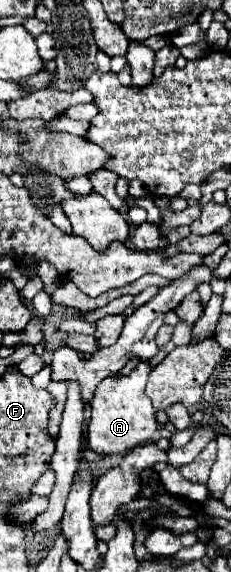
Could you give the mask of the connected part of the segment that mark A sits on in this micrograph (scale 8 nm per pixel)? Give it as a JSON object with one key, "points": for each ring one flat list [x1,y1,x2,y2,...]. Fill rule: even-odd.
{"points":[[158,353,154,359,138,363,136,369,132,369,132,373,128,375,114,373,112,377,106,377,104,381,100,381,100,385,96,387,94,399,90,403,92,419,88,427,88,441,94,453,102,453,102,455,124,453,126,455,132,449,146,445,150,443,150,439,154,439,158,423,154,419,154,409,152,409,152,403,148,401,148,395,144,393,144,387,146,387,152,367,158,365,164,355,166,353]]}

